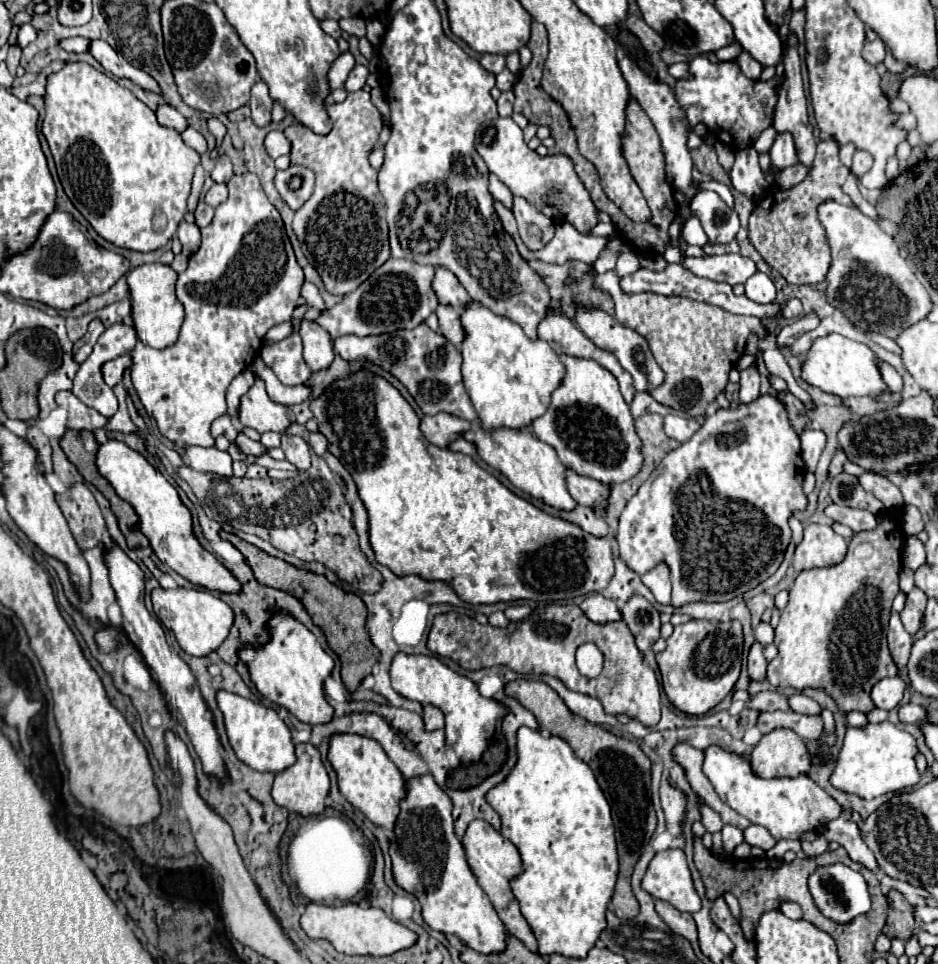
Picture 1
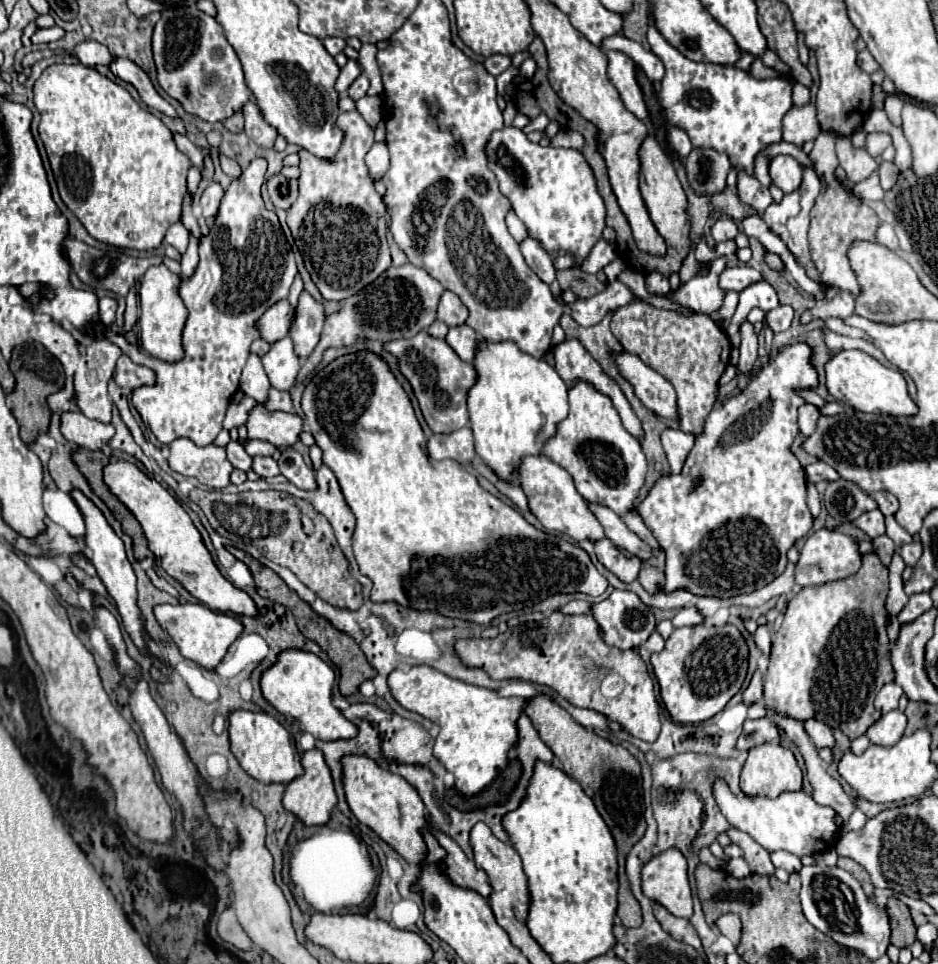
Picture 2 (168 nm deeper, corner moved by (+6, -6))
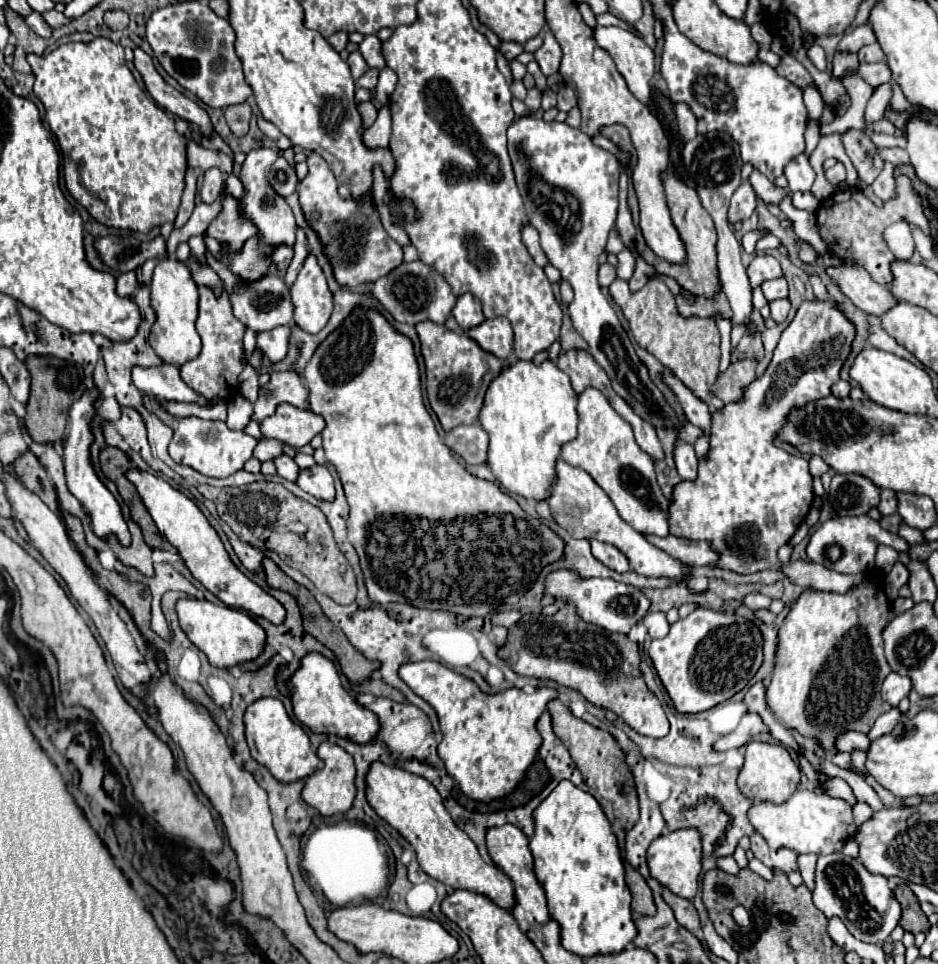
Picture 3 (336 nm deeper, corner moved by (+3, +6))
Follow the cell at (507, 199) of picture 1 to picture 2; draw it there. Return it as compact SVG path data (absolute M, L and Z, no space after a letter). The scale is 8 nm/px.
M510 211L508 217L506 217L506 225L508 225L508 229L510 229L510 235L512 235L518 243L526 239L528 231L526 231L526 227L522 225L522 221L518 221L518 217L516 217L512 211Z

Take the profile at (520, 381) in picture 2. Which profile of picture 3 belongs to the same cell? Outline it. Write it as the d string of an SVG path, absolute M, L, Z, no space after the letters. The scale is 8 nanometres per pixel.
M515 359L505 365L505 369L489 383L489 389L483 399L483 407L479 413L479 423L489 435L489 453L487 463L499 483L517 495L539 501L547 499L547 489L555 481L555 461L559 457L561 445L575 439L577 435L577 393L573 391L569 377L549 359L541 365L533 361Z

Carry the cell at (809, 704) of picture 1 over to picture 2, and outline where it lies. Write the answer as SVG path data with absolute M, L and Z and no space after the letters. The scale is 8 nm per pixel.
M806 721L804 727L806 727L810 742L816 749L822 749L822 747L834 749L836 747L836 739L834 739L832 729L828 725L822 725L820 721Z

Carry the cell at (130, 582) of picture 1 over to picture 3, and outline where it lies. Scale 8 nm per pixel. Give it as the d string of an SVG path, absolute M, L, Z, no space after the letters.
M91 389L87 395L83 395L79 401L73 403L69 417L71 417L71 433L63 443L63 463L65 463L65 475L67 475L67 487L69 491L81 501L81 505L85 507L85 511L91 517L91 529L97 537L115 537L119 545L129 545L129 529L127 523L121 515L121 507L115 501L115 497L109 493L109 489L99 481L91 461L89 461L89 445L93 441L91 431L89 431L89 421L95 413L93 409L93 399L95 399L97 391Z

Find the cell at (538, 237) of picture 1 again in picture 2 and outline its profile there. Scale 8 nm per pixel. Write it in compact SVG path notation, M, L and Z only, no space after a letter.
M528 237L526 241L520 243L520 251L528 263L528 267L544 281L544 283L552 283L556 279L556 269L554 263L550 259L550 255L542 249L542 245L538 245L538 241L534 241L532 237Z

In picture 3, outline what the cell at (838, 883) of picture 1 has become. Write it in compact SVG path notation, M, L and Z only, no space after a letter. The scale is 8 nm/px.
M843 853L817 857L813 903L827 919L841 919L849 933L865 943L883 943L901 919L901 905L887 887L887 879L869 873L857 859Z

